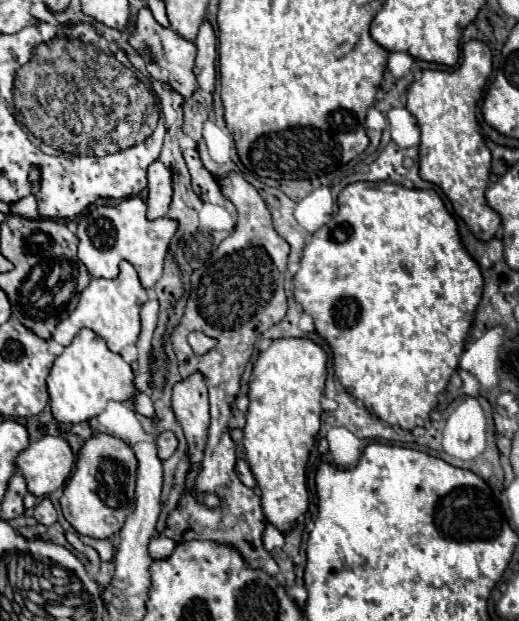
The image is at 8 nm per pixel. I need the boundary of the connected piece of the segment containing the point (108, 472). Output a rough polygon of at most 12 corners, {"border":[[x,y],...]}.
{"border":[[99,433],[61,497],[73,529],[121,531],[135,503],[131,447]]}

